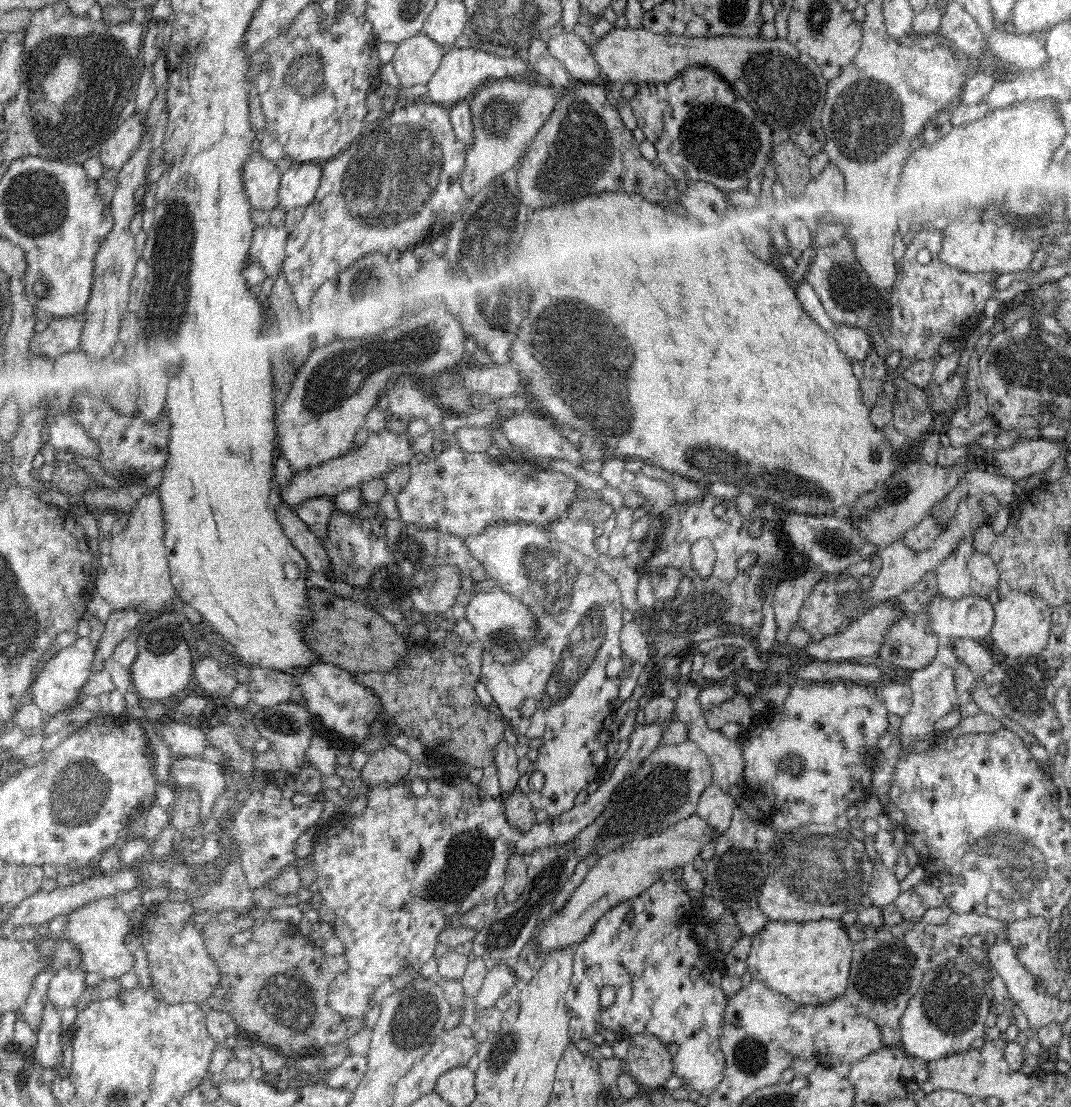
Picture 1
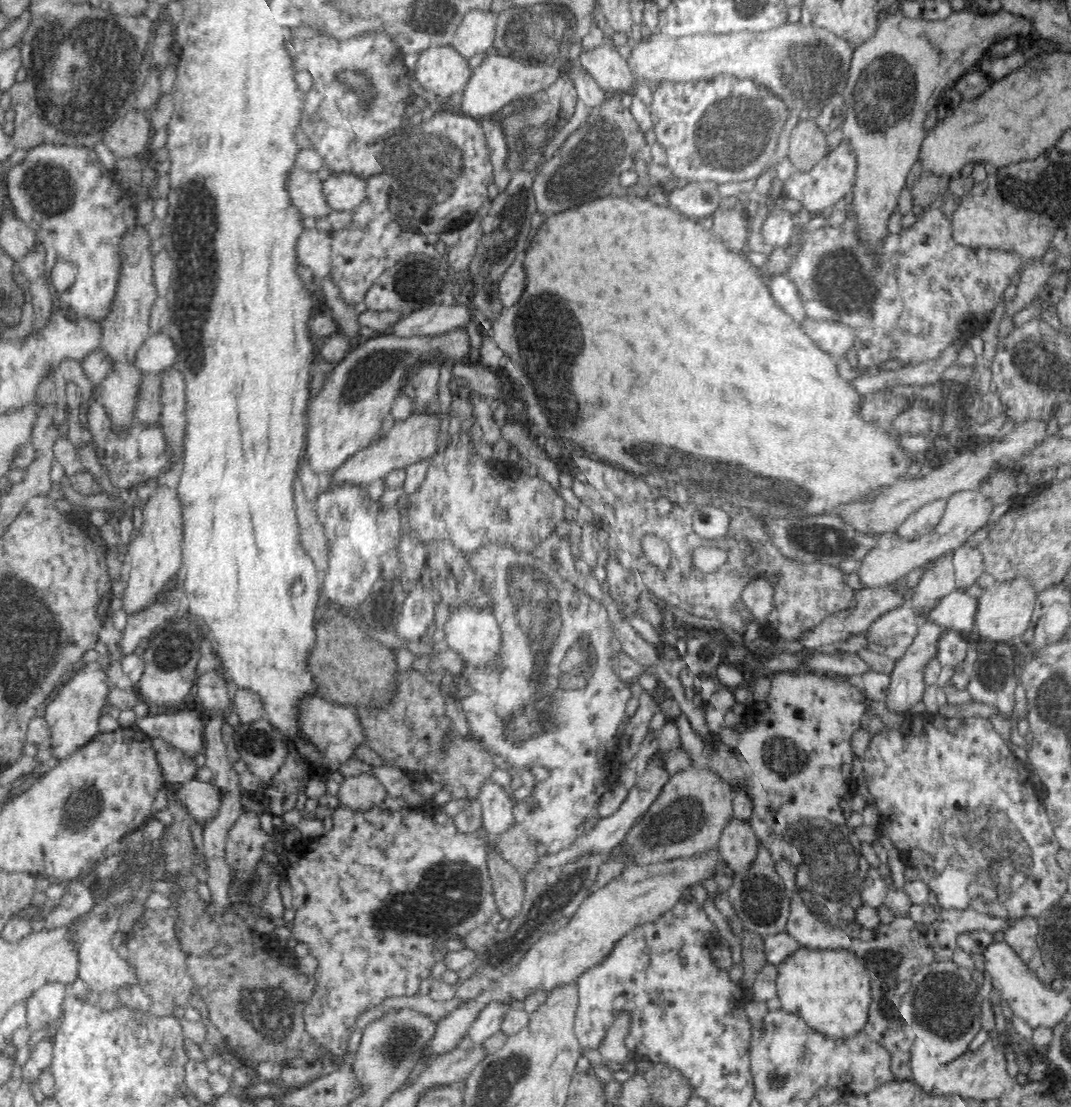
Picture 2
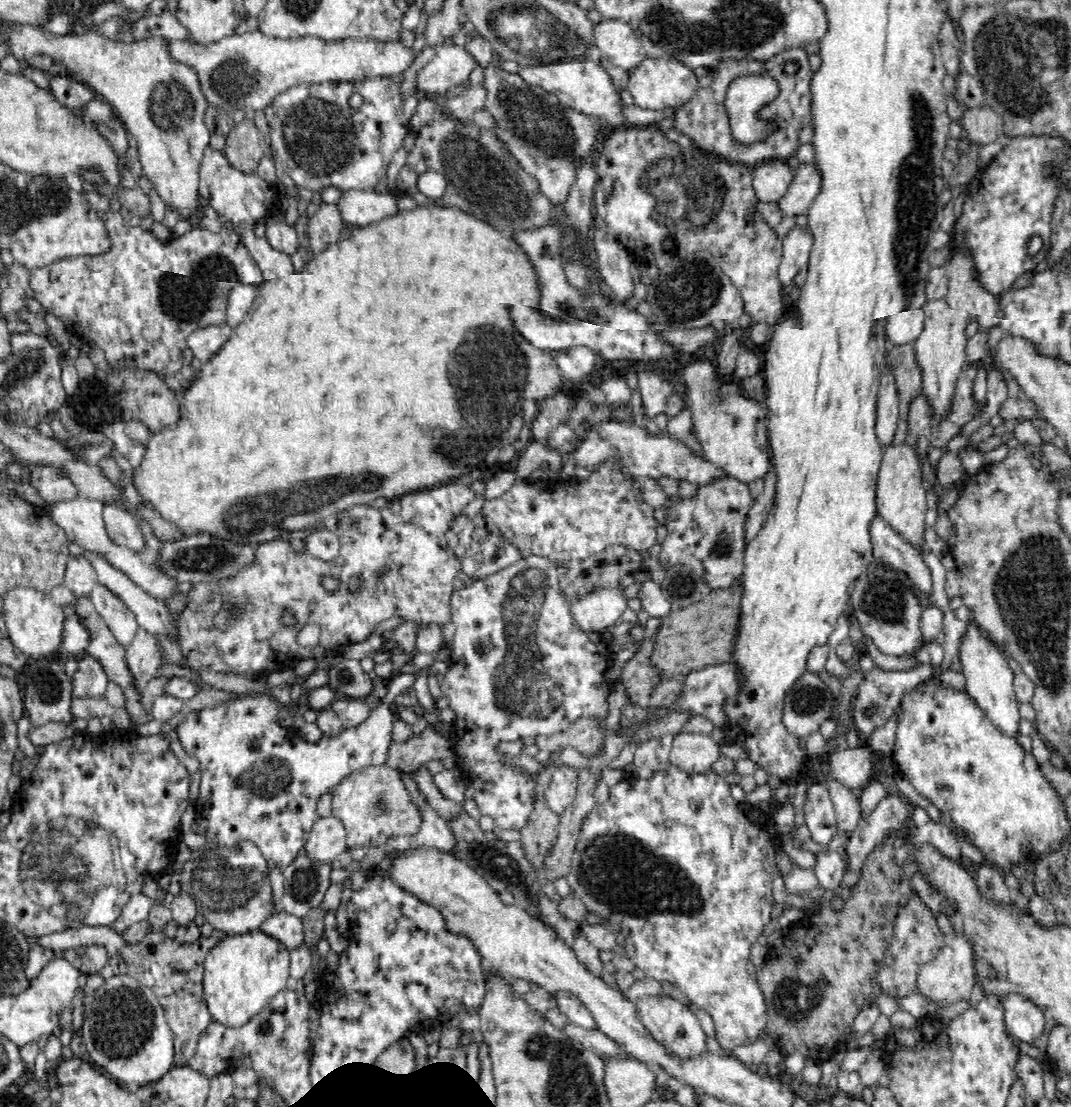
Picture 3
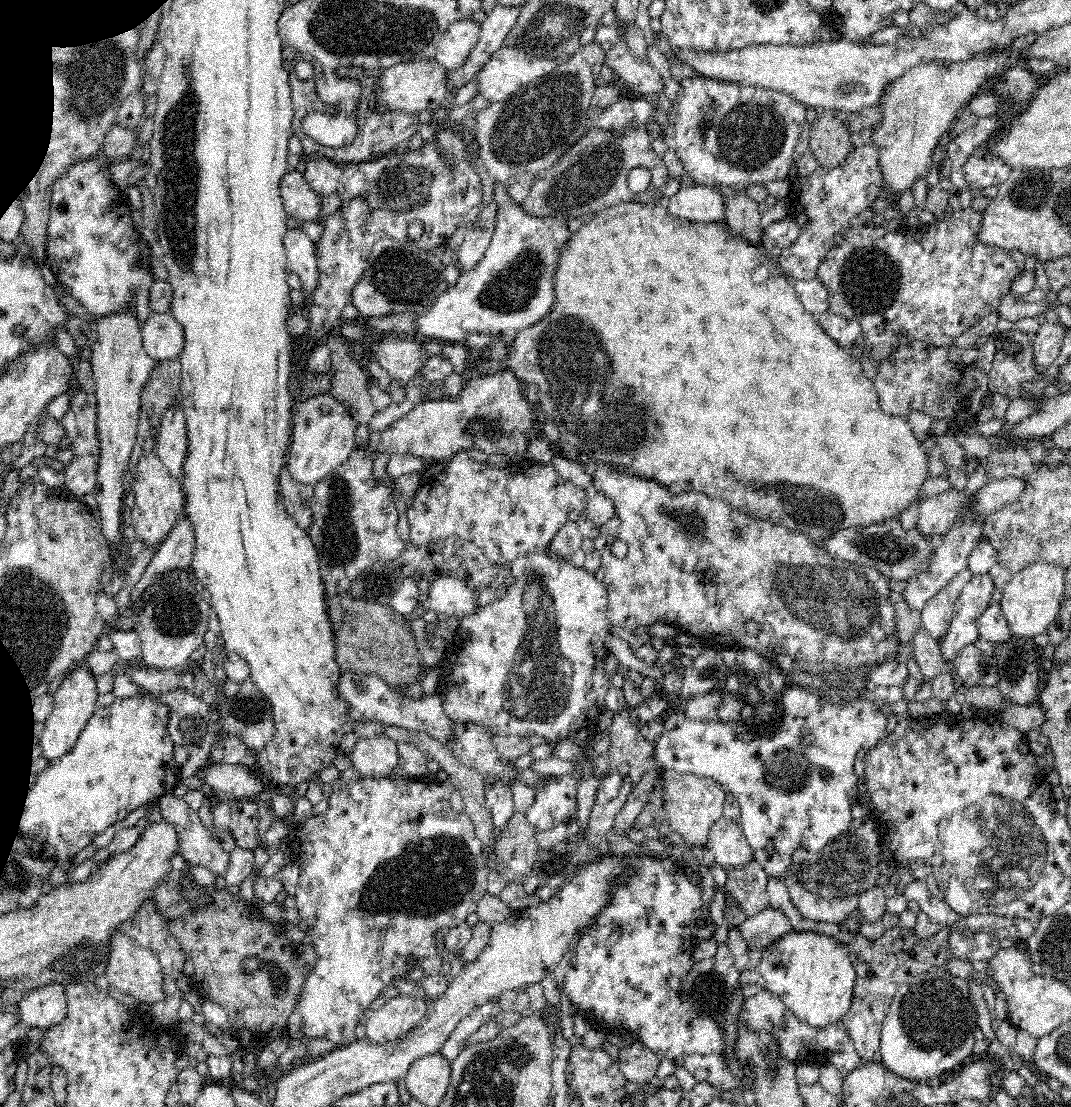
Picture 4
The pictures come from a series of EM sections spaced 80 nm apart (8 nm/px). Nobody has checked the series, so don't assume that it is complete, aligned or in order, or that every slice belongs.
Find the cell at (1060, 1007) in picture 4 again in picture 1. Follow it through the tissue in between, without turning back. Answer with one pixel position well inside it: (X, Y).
(1027, 991)

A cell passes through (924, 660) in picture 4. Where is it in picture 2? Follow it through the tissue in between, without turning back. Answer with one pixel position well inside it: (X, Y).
(894, 633)

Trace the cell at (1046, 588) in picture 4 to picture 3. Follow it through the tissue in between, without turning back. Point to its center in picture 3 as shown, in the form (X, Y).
(33, 620)

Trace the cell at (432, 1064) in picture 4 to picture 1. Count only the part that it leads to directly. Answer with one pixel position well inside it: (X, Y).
(457, 1086)

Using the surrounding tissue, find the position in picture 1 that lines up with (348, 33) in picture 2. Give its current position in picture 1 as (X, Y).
(328, 37)

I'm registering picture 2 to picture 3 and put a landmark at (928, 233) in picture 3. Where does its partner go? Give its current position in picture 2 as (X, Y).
(175, 256)

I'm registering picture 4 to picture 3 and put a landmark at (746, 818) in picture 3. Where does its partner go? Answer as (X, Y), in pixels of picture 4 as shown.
(318, 822)

